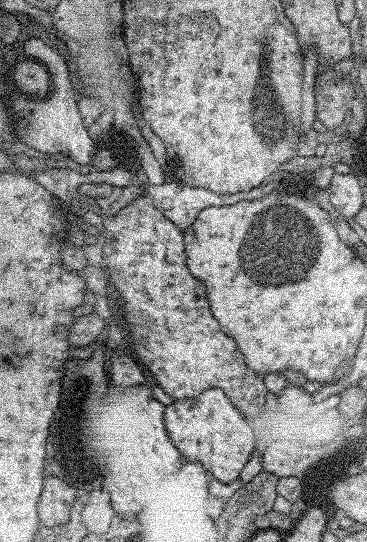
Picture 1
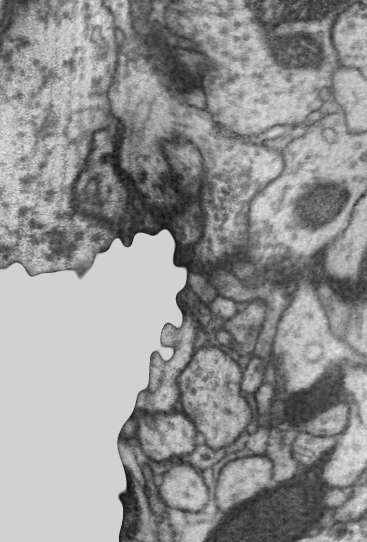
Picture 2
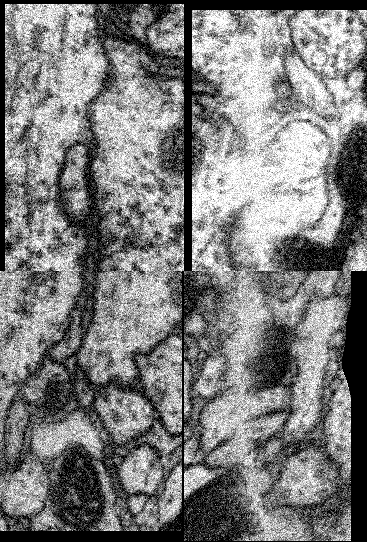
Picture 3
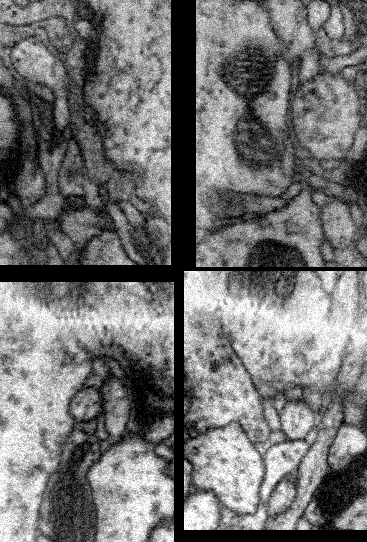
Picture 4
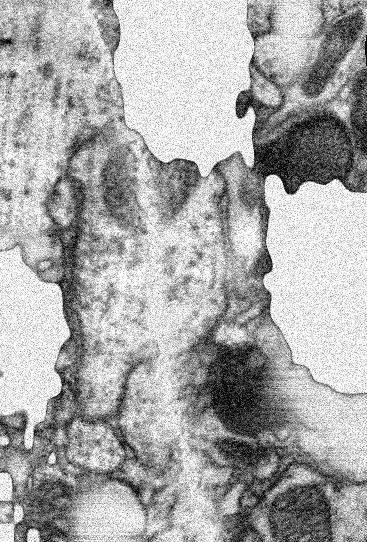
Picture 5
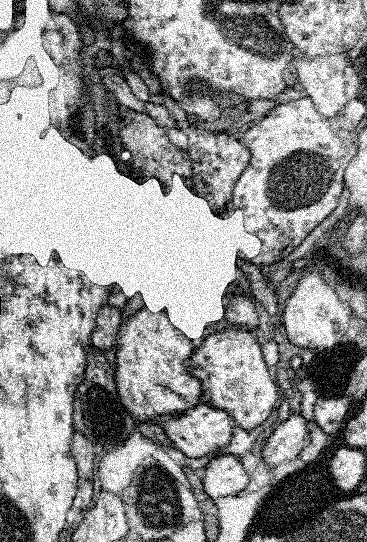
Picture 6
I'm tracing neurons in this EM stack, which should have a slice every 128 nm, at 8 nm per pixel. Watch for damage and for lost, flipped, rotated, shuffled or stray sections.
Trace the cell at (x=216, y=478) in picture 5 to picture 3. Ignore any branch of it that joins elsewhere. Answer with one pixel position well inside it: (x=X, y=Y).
(x=230, y=456)

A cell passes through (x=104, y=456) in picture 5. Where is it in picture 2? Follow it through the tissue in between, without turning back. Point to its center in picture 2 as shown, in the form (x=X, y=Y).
(x=165, y=437)

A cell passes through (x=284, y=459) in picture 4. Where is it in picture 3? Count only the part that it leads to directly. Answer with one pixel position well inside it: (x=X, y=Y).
(x=207, y=385)

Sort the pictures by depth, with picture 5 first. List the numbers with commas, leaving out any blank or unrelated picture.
5, 3, 2, 6, 4, 1

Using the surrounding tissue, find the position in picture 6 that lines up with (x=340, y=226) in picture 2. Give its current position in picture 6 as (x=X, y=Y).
(x=332, y=196)

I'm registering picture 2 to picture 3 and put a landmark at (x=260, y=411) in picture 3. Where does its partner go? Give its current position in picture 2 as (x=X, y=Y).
(x=317, y=428)

